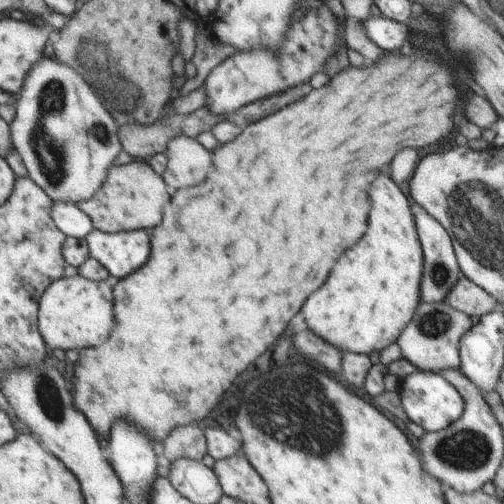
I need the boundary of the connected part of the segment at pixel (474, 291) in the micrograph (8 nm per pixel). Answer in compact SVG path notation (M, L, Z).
M463 275L448 292L443 302L470 317L482 317L499 307L496 298L490 292L486 292L484 288L480 288L478 284L474 284Z

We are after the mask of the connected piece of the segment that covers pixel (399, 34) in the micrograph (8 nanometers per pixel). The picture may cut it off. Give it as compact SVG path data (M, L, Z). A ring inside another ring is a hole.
M369 15L364 20L364 30L366 30L366 36L372 42L376 42L380 48L384 48L388 52L398 52L408 40L406 24L398 24L398 22L384 16L374 17Z

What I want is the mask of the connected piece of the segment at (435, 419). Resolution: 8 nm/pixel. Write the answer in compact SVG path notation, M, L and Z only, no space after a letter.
M419 371L400 379L400 386L391 388L400 394L400 404L408 420L420 425L425 432L437 432L448 428L464 412L464 402L458 390L434 371Z

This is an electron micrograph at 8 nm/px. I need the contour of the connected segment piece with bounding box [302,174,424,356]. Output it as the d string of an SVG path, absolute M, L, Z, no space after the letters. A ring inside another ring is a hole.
M384 174L378 176L370 184L368 196L370 196L372 206L368 214L366 234L360 238L360 242L354 248L348 248L348 252L340 256L326 284L320 290L316 290L302 308L306 324L320 338L334 344L336 350L342 352L343 355L354 353L370 356L371 353L381 352L389 345L396 343L400 332L412 320L421 303L420 282L424 274L424 254L417 236L410 202L402 194L402 190Z

